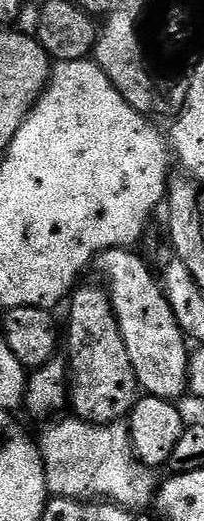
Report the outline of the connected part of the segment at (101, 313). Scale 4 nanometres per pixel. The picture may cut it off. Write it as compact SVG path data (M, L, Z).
M84 285L78 286L76 290L72 292L71 298L73 300L69 303L69 324L64 324L63 327L63 351L69 354L67 358L67 382L69 385L69 397L67 400L68 406L73 407L72 414L78 419L82 419L85 423L96 423L98 425L104 425L106 423L119 423L122 422L128 416L129 412L133 410L133 404L137 402L139 398L139 388L137 385L137 378L135 377L135 369L131 369L131 357L127 357L127 345L123 345L123 333L119 333L119 321L115 317L113 312L113 306L109 300L109 292L104 286L98 285L98 287L84 287Z

